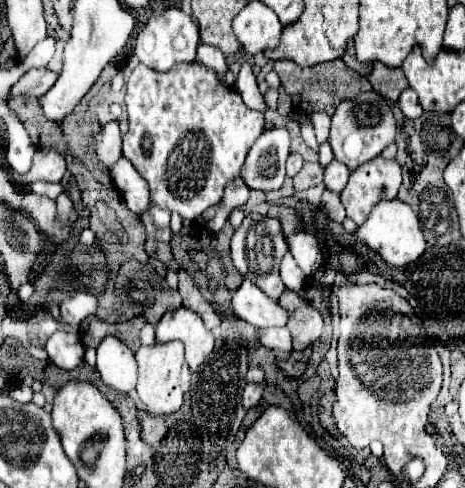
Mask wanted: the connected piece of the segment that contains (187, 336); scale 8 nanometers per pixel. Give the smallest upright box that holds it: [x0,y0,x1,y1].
[156,307,214,371]

